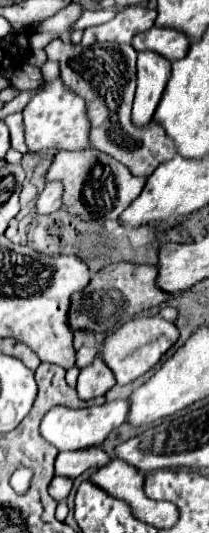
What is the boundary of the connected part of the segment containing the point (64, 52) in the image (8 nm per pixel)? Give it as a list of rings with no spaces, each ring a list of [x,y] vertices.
[[[54,40],[46,46],[48,60],[60,64],[60,76],[64,84],[86,100],[86,112],[92,122],[90,142],[100,152],[114,156],[134,176],[150,176],[158,164],[170,160],[176,154],[174,142],[162,132],[162,126],[152,120],[146,126],[134,126],[130,118],[130,104],[136,90],[136,50],[132,44],[98,42],[92,46],[74,46]]]

